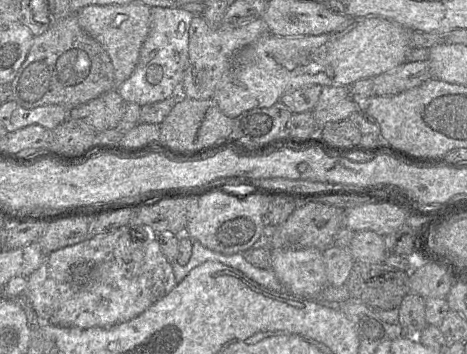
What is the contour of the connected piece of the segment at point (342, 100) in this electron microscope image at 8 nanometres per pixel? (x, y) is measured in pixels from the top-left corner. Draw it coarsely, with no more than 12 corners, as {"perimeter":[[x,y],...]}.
{"perimeter":[[322,87],[312,110],[318,131],[358,111],[348,87]]}

